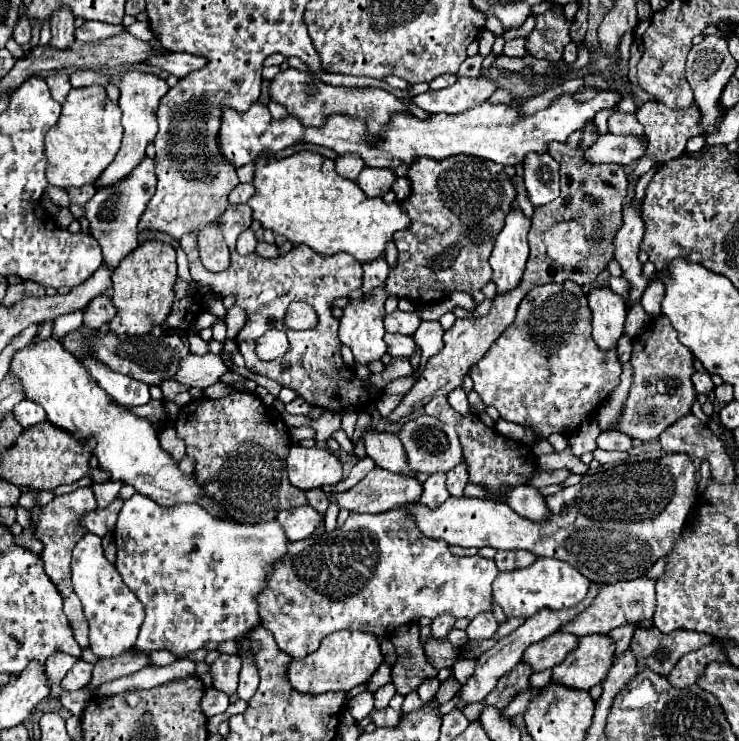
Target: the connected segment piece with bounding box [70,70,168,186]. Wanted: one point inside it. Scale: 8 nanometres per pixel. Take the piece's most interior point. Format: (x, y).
(140, 92)

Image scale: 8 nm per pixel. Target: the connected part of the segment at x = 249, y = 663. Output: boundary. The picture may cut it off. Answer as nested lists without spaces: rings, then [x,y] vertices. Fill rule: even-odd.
[[[134,494],[118,514],[114,542],[118,548],[114,564],[124,584],[146,608],[146,620],[134,646],[142,652],[168,650],[176,658],[186,658],[206,642],[234,640],[240,644],[242,658],[237,695],[250,700],[258,690],[250,634],[262,624],[256,594],[268,586],[268,574],[284,558],[290,542],[278,520],[236,524],[212,516],[200,504],[168,508]]]

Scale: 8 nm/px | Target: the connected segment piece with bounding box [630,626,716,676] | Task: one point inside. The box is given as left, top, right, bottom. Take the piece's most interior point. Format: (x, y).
(660, 652)

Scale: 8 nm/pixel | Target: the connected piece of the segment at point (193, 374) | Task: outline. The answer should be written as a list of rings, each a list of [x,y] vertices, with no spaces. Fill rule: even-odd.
[[[188,354],[186,358],[180,360],[178,374],[174,376],[180,384],[184,386],[196,386],[206,390],[208,386],[220,382],[220,378],[228,372],[228,366],[222,362],[218,354]]]

